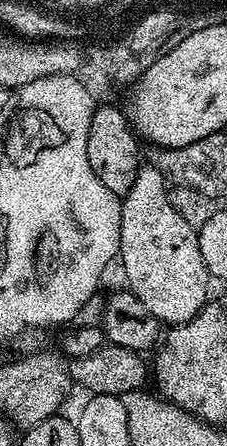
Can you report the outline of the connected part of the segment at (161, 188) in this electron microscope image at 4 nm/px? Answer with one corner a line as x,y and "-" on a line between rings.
140,167
137,178
133,178
133,186
122,197
121,210
121,242
119,243
118,259
123,260
123,272
127,275
126,287
149,310
151,316
156,316
167,326
189,322
209,299
207,293
207,267
201,258
199,233
196,225
190,224
181,213
175,209
171,196
167,193
168,181
156,168

